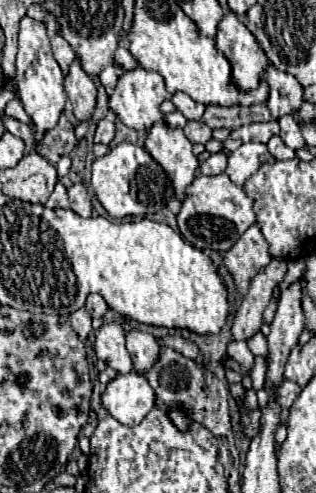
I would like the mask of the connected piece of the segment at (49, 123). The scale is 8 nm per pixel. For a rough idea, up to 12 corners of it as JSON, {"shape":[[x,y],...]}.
{"shape":[[20,22],[18,96],[40,132],[58,124],[64,74],[44,22]]}

